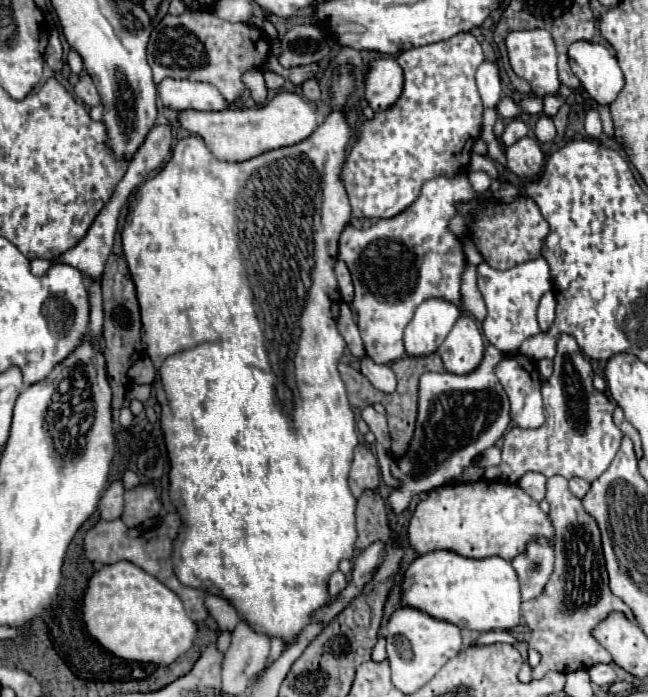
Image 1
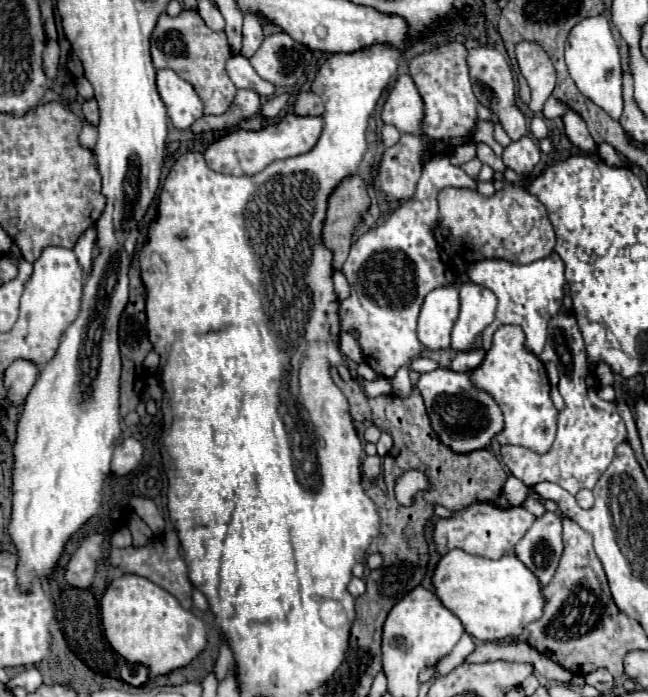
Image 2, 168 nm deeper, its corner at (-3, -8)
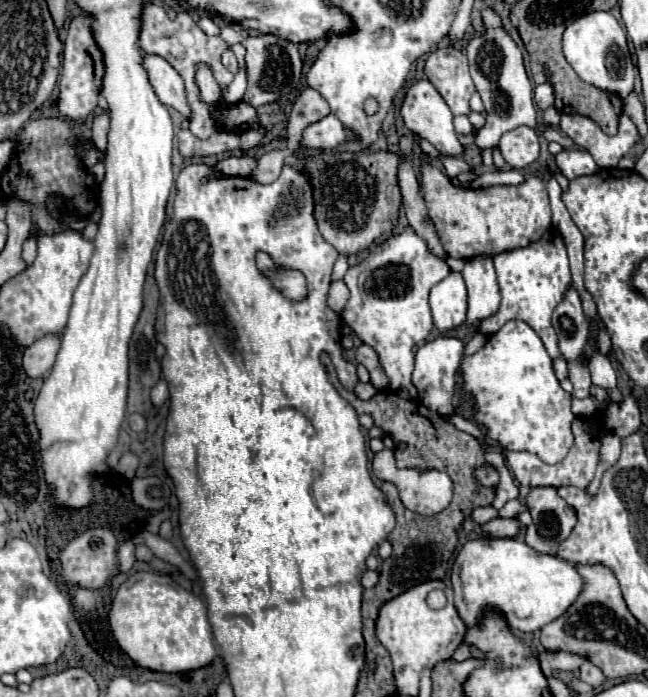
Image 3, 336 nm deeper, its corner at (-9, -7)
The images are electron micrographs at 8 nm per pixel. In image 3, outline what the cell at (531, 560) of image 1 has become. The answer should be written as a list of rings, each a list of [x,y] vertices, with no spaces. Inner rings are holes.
[[[534,487],[530,489],[530,493],[526,495],[526,507],[532,515],[532,525],[526,529],[526,543],[534,549],[538,549],[540,553],[554,553],[554,545],[558,545],[558,541],[564,541],[570,531],[576,525],[576,511],[574,507],[570,507],[560,495],[556,487]]]

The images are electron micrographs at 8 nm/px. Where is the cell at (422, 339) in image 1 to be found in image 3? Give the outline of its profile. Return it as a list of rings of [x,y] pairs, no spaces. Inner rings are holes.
[[[450,271],[438,285],[430,291],[430,307],[434,325],[440,331],[450,331],[464,323],[466,319],[466,285],[462,273]]]

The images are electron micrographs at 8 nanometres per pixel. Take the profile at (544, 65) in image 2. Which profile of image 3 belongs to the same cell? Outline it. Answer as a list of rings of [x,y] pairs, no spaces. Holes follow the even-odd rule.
[[[544,83],[544,85],[538,85],[534,89],[534,101],[540,109],[548,109],[554,105],[554,91],[552,91],[552,85],[550,83]]]

